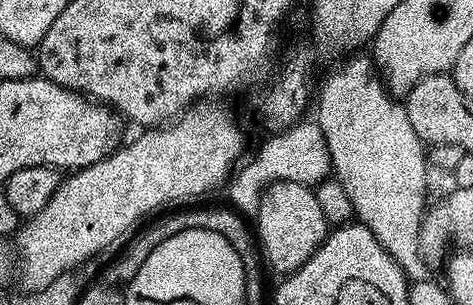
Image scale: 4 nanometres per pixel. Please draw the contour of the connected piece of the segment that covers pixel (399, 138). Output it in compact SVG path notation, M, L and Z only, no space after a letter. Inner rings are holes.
M351 57L327 82L323 90L318 90L317 105L319 114L317 120L321 132L332 156L334 180L345 187L346 193L355 208L355 217L389 251L391 258L401 267L408 282L426 281L429 277L429 266L419 248L419 238L423 235L423 214L428 208L427 173L429 162L425 152L425 143L413 131L413 123L409 123L407 106L402 100L388 93L383 78L379 76L374 60L367 57Z

